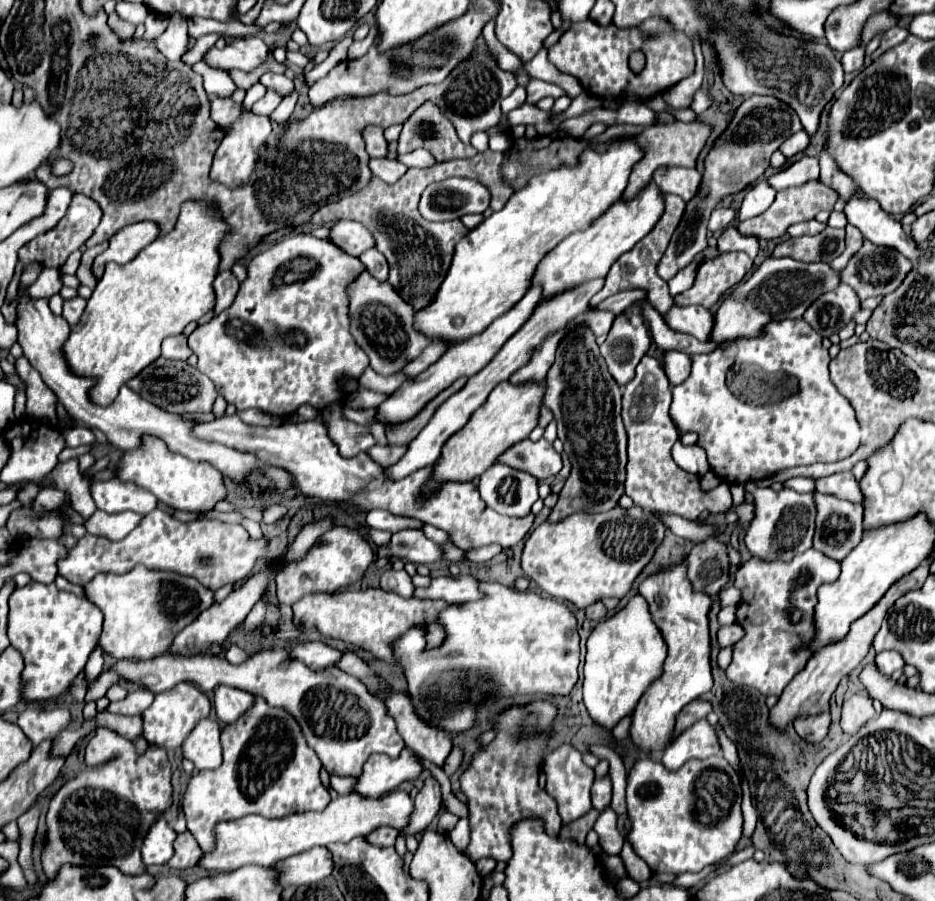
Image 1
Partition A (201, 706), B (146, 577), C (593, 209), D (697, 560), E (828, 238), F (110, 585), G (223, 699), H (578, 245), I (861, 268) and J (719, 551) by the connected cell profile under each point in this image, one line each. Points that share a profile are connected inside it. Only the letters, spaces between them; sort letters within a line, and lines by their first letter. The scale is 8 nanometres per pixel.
A
B F
C
D J
E
G
H
I

